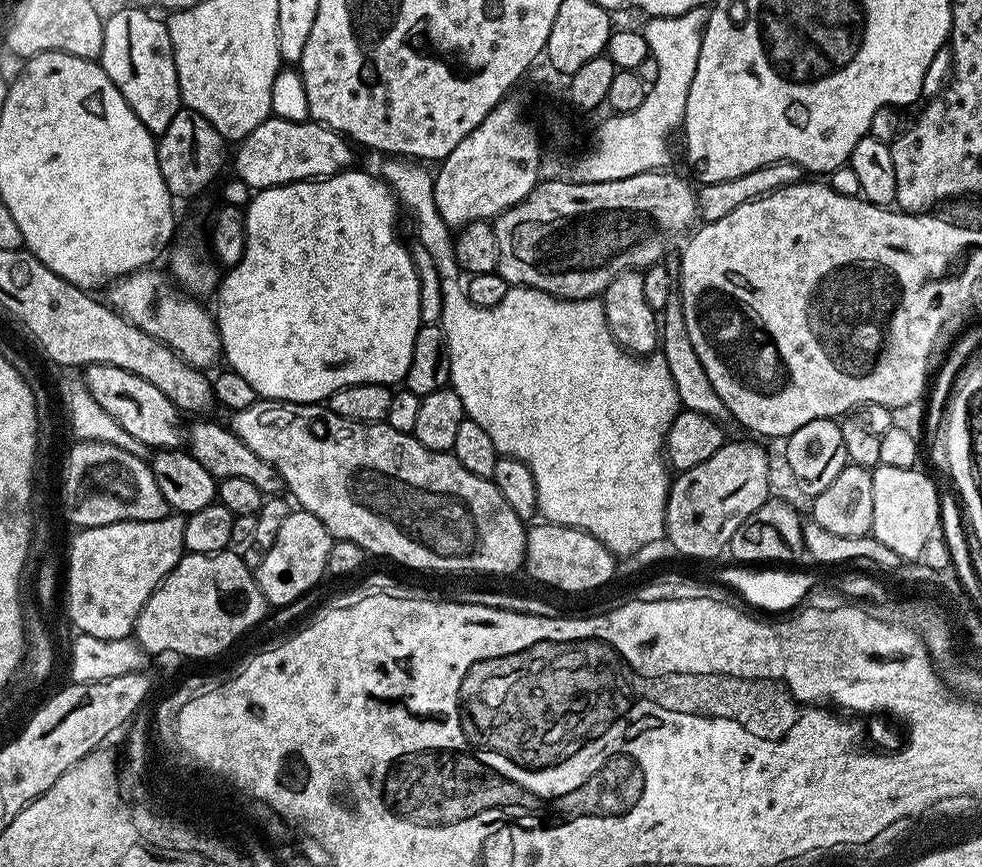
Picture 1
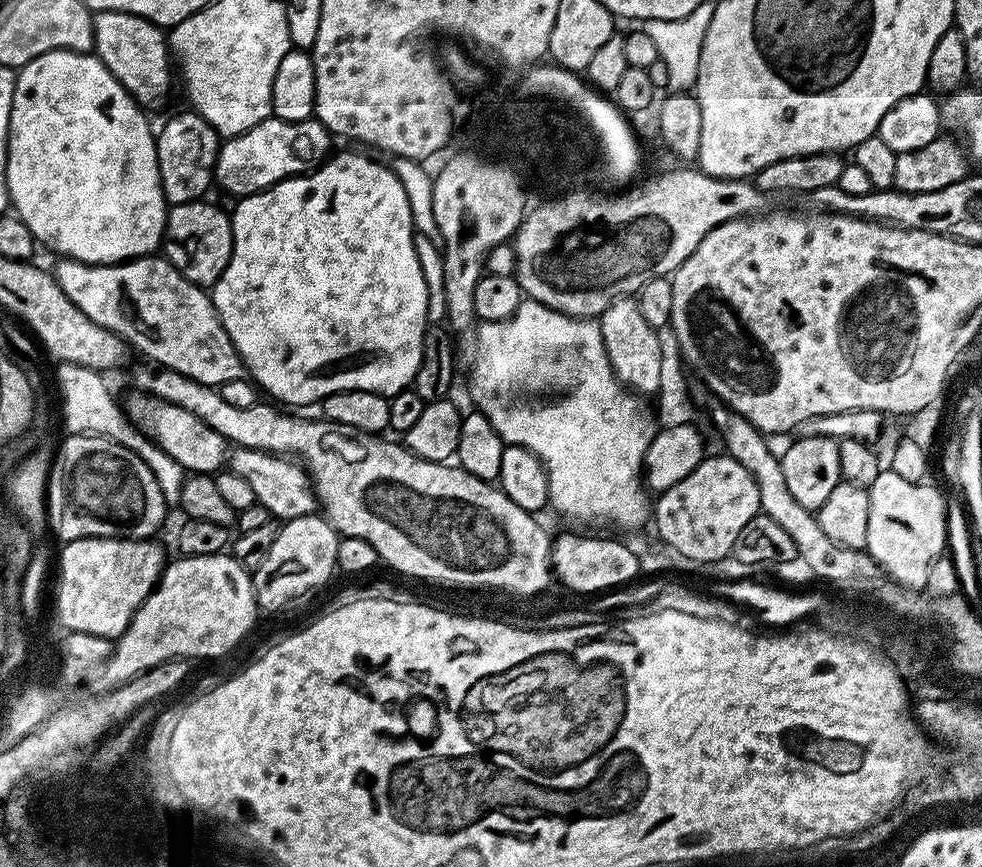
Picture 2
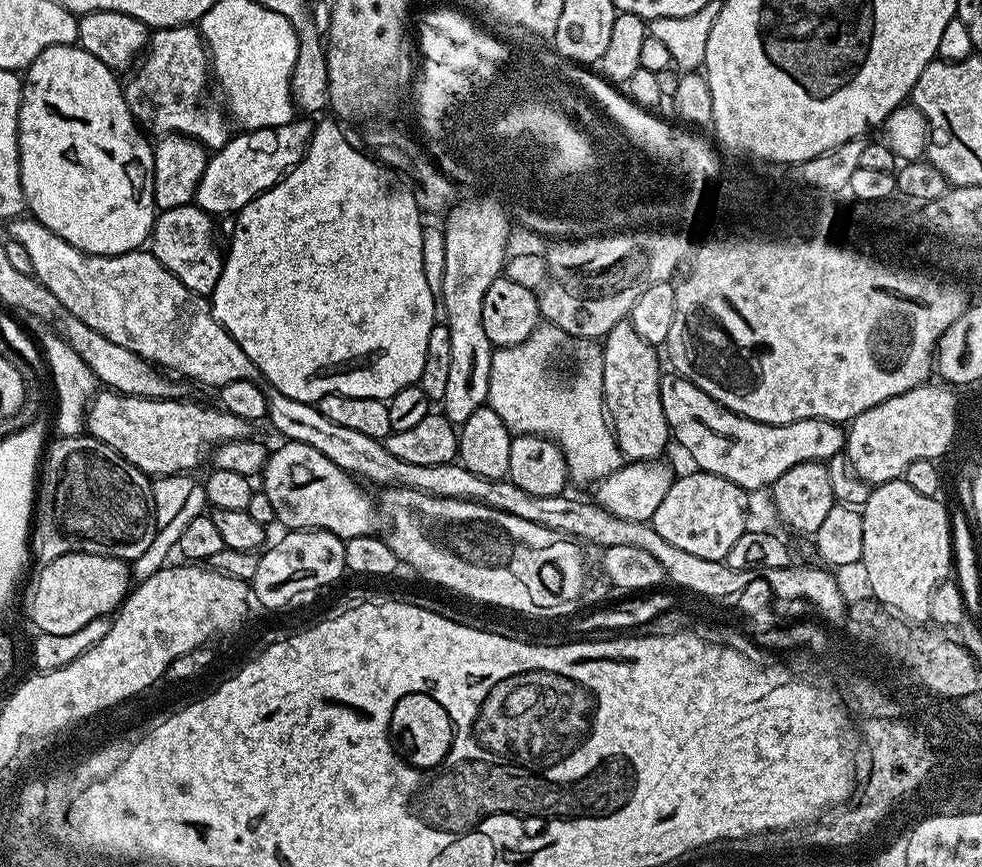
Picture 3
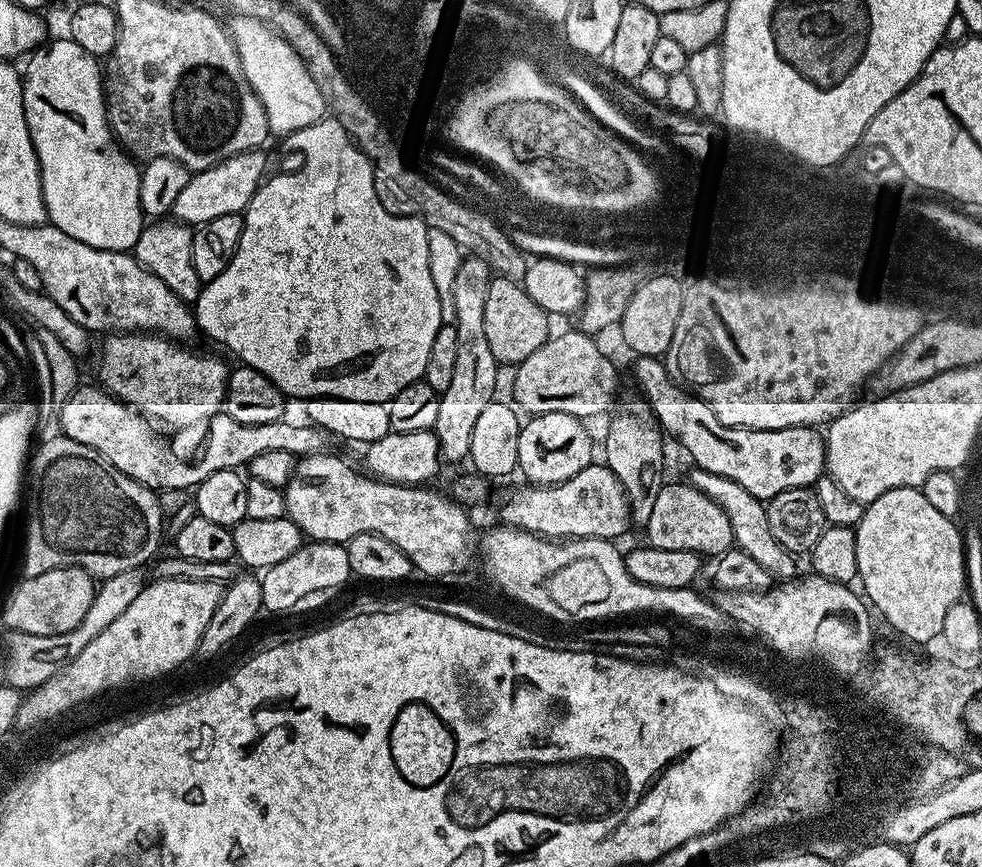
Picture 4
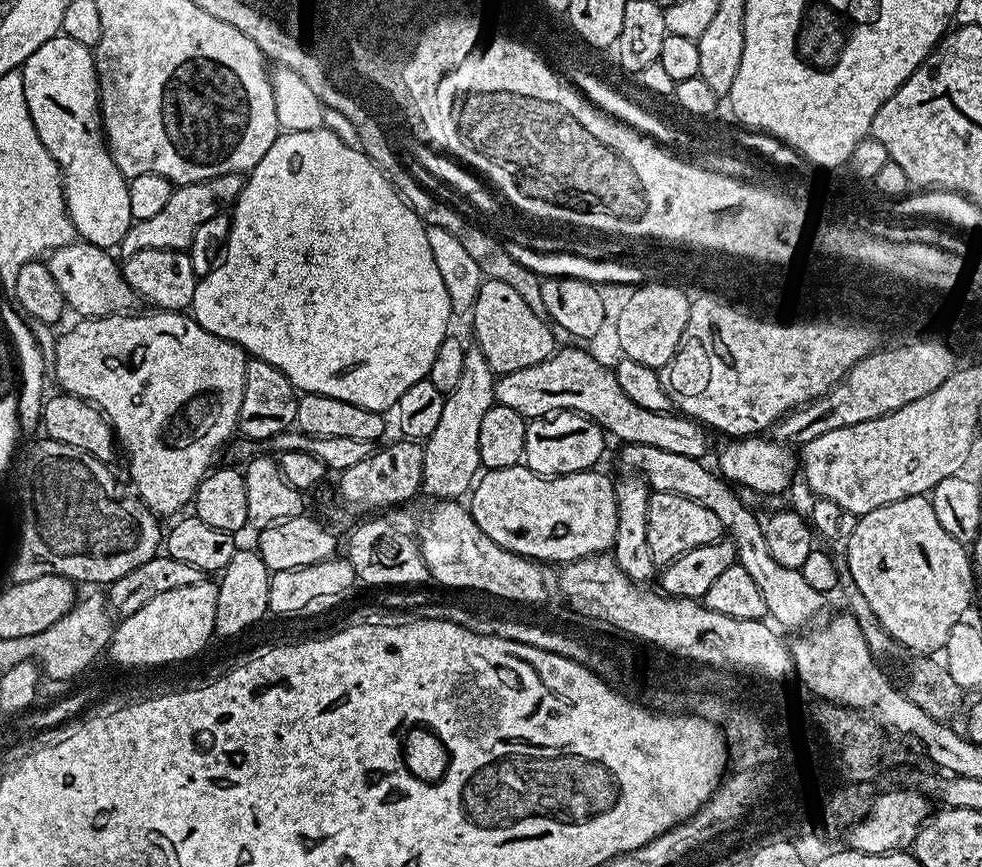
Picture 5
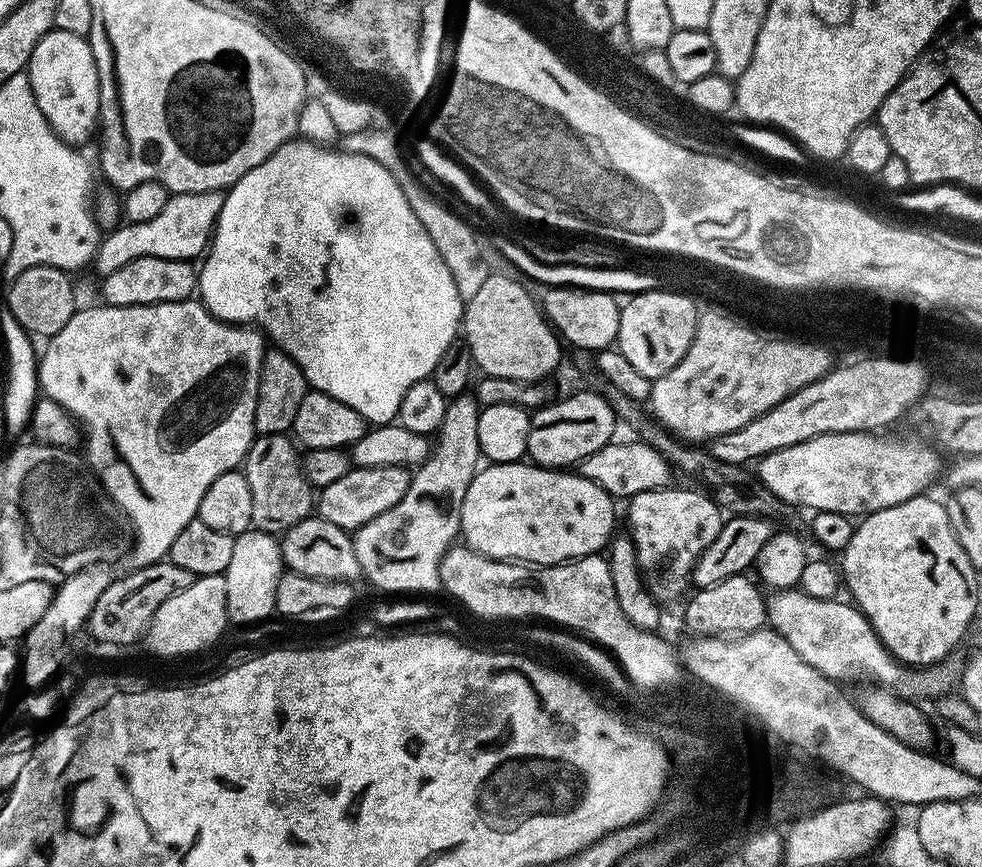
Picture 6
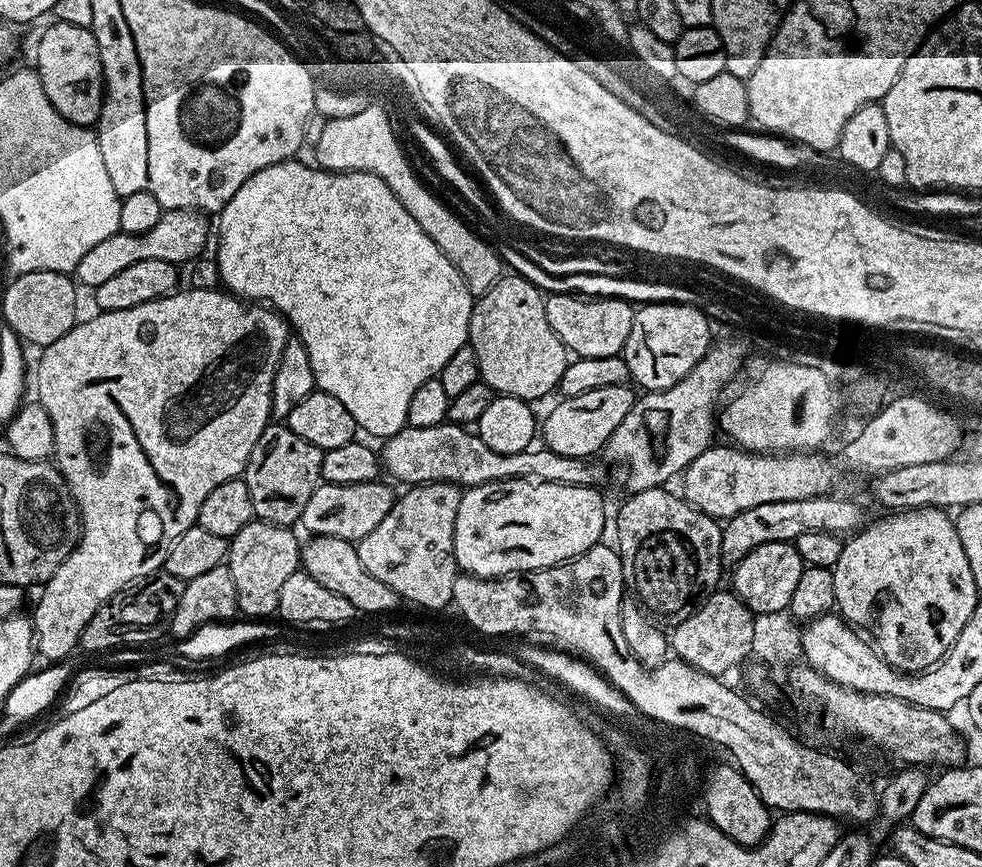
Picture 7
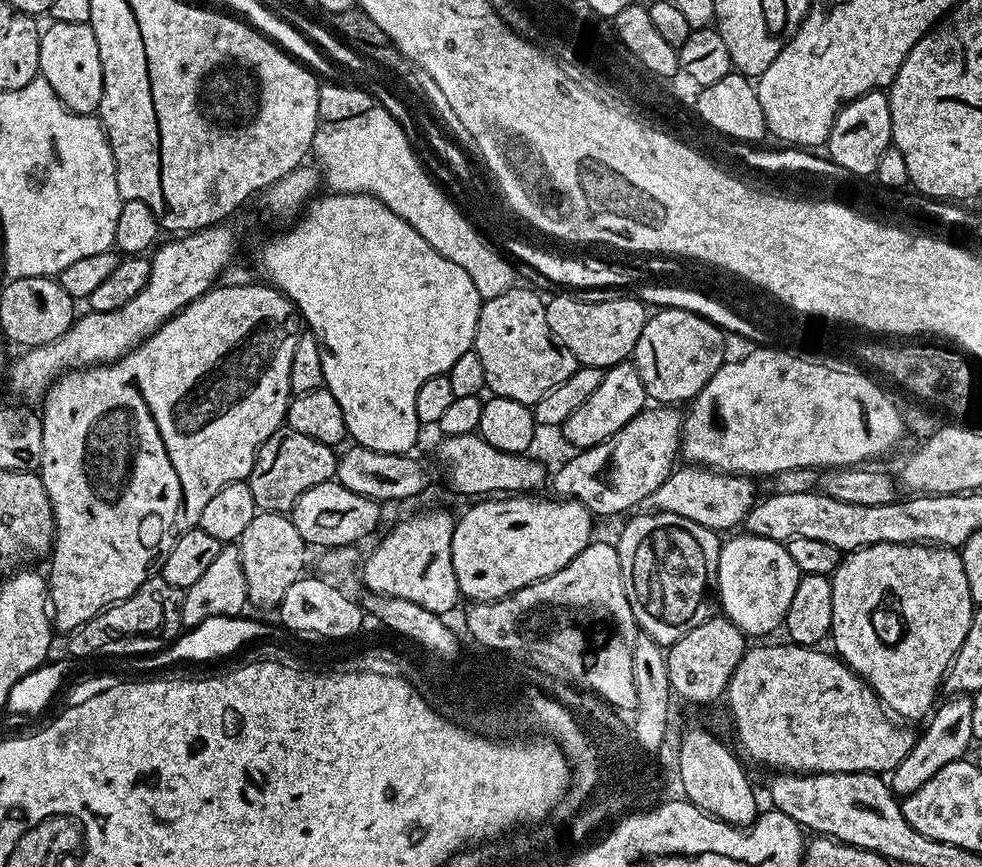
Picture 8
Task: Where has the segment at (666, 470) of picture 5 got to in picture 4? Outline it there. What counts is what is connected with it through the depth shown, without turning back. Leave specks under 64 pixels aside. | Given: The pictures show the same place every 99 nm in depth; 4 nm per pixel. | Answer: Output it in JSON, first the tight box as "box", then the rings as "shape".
{"box":[688,467,793,582],"shape":[[[693,467],[691,471],[688,480],[692,487],[706,494],[706,498],[710,498],[718,506],[722,506],[726,518],[730,518],[730,530],[735,547],[741,552],[750,554],[750,558],[754,558],[754,562],[758,562],[758,566],[766,569],[777,581],[787,582],[793,579],[793,553],[786,551],[778,539],[774,538],[767,518],[765,501],[750,494],[750,490],[738,486],[738,482],[730,482],[730,478],[722,478],[721,475],[710,474],[709,471],[697,467]]]}

